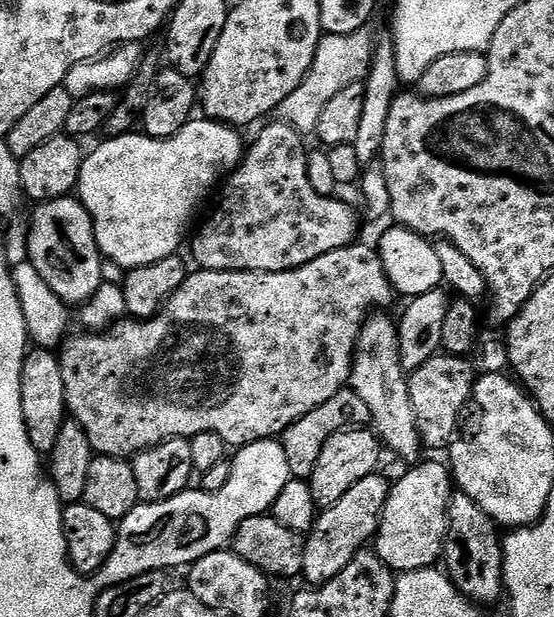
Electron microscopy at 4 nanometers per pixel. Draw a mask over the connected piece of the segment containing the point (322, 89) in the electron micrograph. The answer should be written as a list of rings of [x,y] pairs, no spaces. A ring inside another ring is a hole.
[[[362,32],[349,35],[328,33],[319,39],[319,46],[313,55],[313,63],[309,67],[302,83],[291,95],[279,104],[278,120],[291,125],[298,133],[314,134],[317,119],[321,119],[321,111],[325,111],[325,103],[337,95],[337,91],[345,91],[345,87],[362,82],[367,76],[368,64],[372,58],[373,45],[363,41]]]

